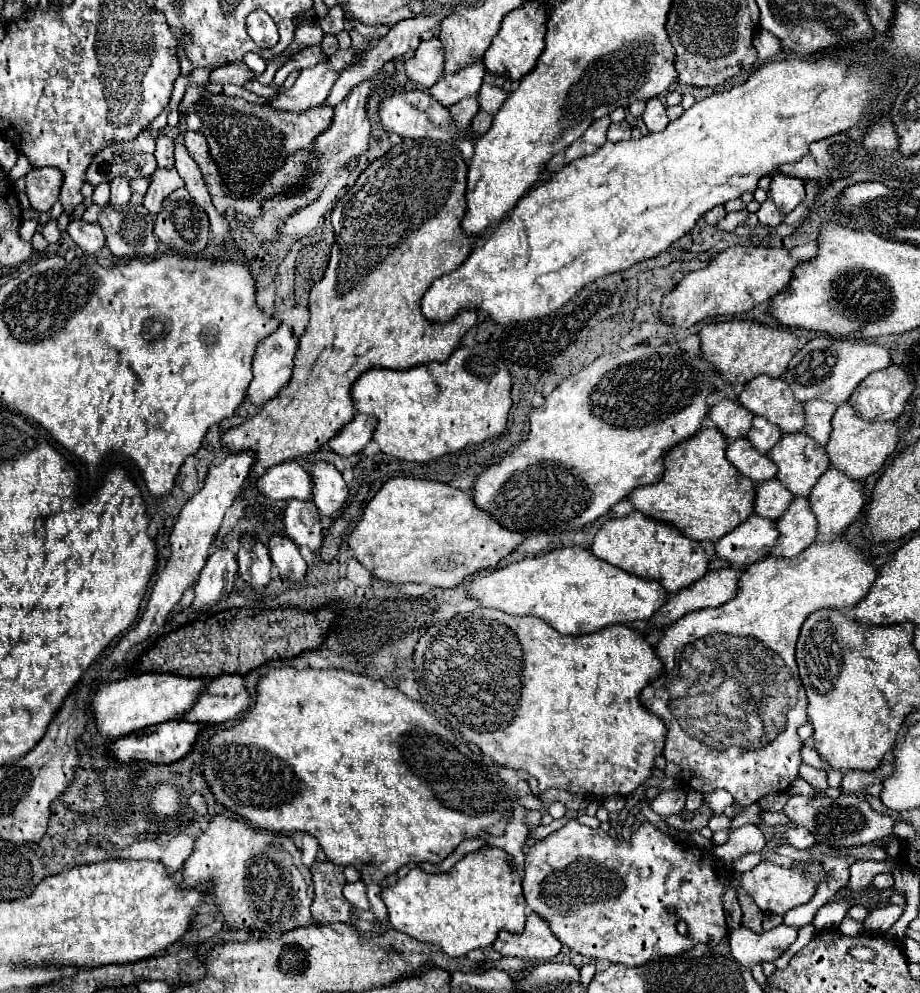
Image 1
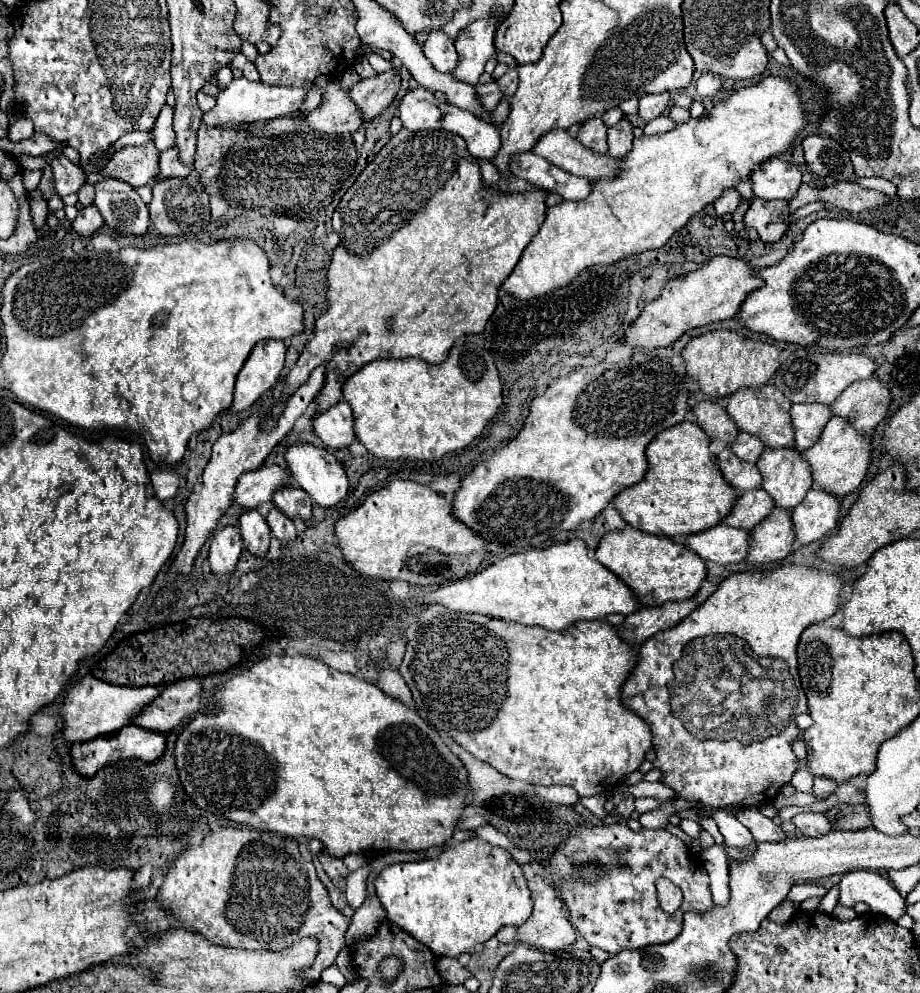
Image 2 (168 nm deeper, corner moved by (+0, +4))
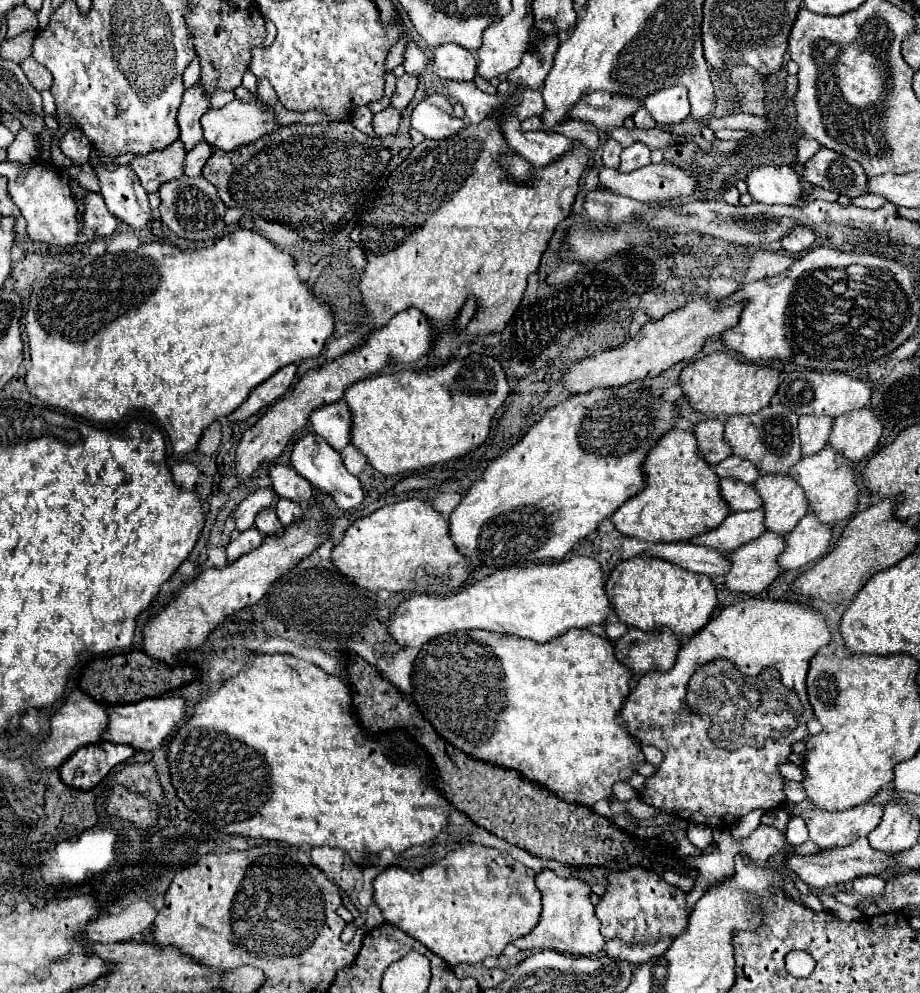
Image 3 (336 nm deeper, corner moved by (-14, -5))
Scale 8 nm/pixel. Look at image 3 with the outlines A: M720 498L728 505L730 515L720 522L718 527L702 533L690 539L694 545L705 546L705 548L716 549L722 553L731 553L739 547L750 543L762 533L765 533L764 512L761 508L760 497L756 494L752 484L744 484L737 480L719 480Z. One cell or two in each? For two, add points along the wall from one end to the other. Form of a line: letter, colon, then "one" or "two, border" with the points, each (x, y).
A: two, border (760, 507), (753, 510), (730, 512)

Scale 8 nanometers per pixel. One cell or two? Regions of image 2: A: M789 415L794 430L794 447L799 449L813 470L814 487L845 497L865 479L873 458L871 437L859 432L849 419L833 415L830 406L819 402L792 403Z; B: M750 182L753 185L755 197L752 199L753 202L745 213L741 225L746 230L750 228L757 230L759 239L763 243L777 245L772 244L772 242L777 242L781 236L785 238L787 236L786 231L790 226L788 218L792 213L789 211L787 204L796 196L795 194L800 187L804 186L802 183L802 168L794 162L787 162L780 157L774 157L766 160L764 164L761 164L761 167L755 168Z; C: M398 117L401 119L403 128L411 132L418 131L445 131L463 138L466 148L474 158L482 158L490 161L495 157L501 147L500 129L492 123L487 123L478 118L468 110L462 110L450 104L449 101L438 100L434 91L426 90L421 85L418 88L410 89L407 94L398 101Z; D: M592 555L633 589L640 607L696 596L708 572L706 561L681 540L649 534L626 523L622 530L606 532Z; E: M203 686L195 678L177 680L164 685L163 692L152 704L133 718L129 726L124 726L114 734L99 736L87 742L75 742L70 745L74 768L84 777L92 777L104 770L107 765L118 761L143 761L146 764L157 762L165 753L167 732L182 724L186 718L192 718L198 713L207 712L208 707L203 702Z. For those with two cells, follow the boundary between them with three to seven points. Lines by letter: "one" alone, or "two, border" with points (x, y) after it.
A: two, border (834, 415), (826, 422), (820, 433), (820, 438), (811, 447), (801, 452)
B: two, border (755, 197), (766, 200), (784, 200), (787, 203)
C: one
D: one
E: two, border (132, 723), (149, 729), (166, 733)

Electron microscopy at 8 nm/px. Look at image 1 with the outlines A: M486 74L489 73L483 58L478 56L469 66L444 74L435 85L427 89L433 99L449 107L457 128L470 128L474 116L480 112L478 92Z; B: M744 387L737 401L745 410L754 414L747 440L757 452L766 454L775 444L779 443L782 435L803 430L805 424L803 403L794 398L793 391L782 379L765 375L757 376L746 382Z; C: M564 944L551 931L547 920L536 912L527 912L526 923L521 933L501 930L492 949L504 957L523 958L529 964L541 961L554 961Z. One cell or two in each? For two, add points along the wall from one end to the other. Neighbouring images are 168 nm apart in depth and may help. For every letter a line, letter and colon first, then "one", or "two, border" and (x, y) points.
A: two, border (477, 95), (464, 97), (449, 107)
B: two, border (754, 416), (762, 415), (774, 423), (782, 434)
C: one

